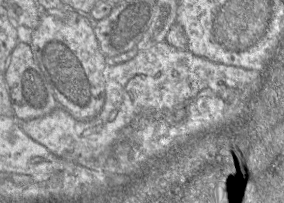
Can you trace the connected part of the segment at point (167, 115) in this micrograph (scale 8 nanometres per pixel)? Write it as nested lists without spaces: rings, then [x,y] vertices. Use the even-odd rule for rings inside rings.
[[[163,41],[139,51],[131,60],[106,67],[105,103],[94,118],[77,120],[58,107],[43,117],[17,121],[28,136],[61,158],[109,174],[141,176],[153,160],[192,138],[230,124],[239,130],[249,118],[248,106],[261,87],[262,77],[263,70],[213,62]]]

